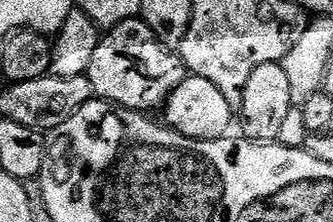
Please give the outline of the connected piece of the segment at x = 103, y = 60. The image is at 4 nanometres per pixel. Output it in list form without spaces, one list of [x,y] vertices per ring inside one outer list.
[[[134,19],[119,23],[98,40],[87,76],[92,92],[100,100],[123,109],[150,111],[164,106],[171,91],[185,81],[187,70],[180,56],[162,45],[144,21]]]

